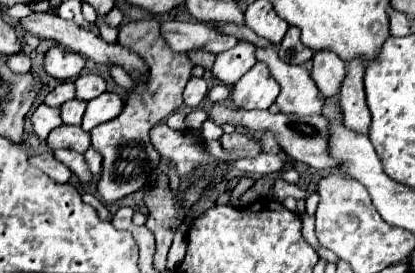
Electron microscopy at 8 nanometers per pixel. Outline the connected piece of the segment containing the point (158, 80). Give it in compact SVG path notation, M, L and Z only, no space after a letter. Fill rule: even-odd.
M157 19L123 25L119 29L119 43L145 59L145 63L149 65L149 79L147 83L137 83L137 91L129 93L129 101L119 117L91 131L93 147L103 155L103 173L97 189L107 203L139 191L149 183L151 173L157 171L159 153L149 141L149 131L153 125L157 125L183 105L183 89L193 69L187 53L175 53L169 49L165 39L161 37L161 25Z

